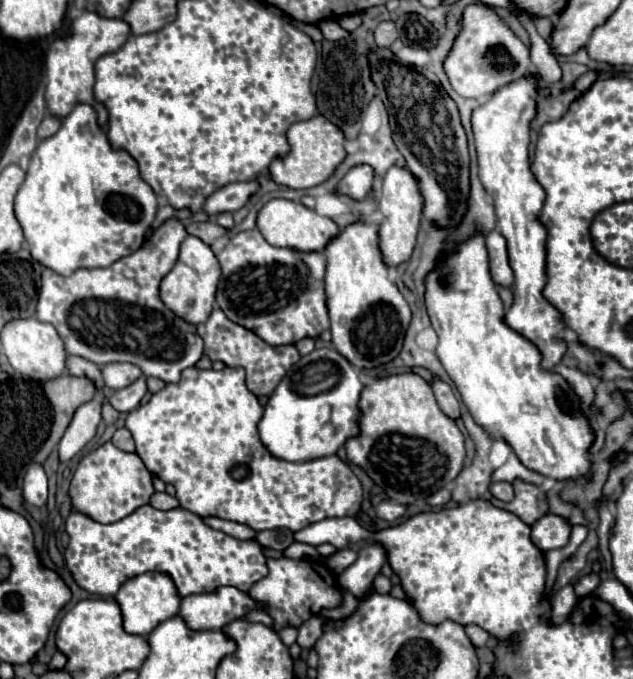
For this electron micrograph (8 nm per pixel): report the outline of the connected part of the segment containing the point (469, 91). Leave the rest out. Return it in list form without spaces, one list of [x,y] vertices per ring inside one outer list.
[[[471,3],[463,9],[459,33],[443,61],[443,69],[451,87],[467,99],[485,99],[503,85],[523,77],[531,67],[527,45],[513,33],[513,29],[491,7]]]

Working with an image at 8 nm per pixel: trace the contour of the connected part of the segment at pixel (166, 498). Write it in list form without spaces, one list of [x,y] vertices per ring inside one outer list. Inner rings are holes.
[[[155,493],[151,497],[151,507],[159,509],[159,511],[171,511],[171,509],[177,509],[179,503],[177,503],[175,497],[171,497],[167,493]]]

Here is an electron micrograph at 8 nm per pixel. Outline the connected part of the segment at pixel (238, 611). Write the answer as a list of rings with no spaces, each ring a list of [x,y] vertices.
[[[219,587],[213,593],[183,597],[177,615],[181,615],[193,631],[217,631],[253,607],[257,607],[257,603],[247,593],[235,587]]]

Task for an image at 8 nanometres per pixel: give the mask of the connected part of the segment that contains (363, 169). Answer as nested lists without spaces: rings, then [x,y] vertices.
[[[361,165],[361,167],[355,167],[351,169],[339,183],[339,191],[347,193],[349,197],[355,197],[355,199],[363,199],[369,189],[373,185],[373,169],[369,165]]]

